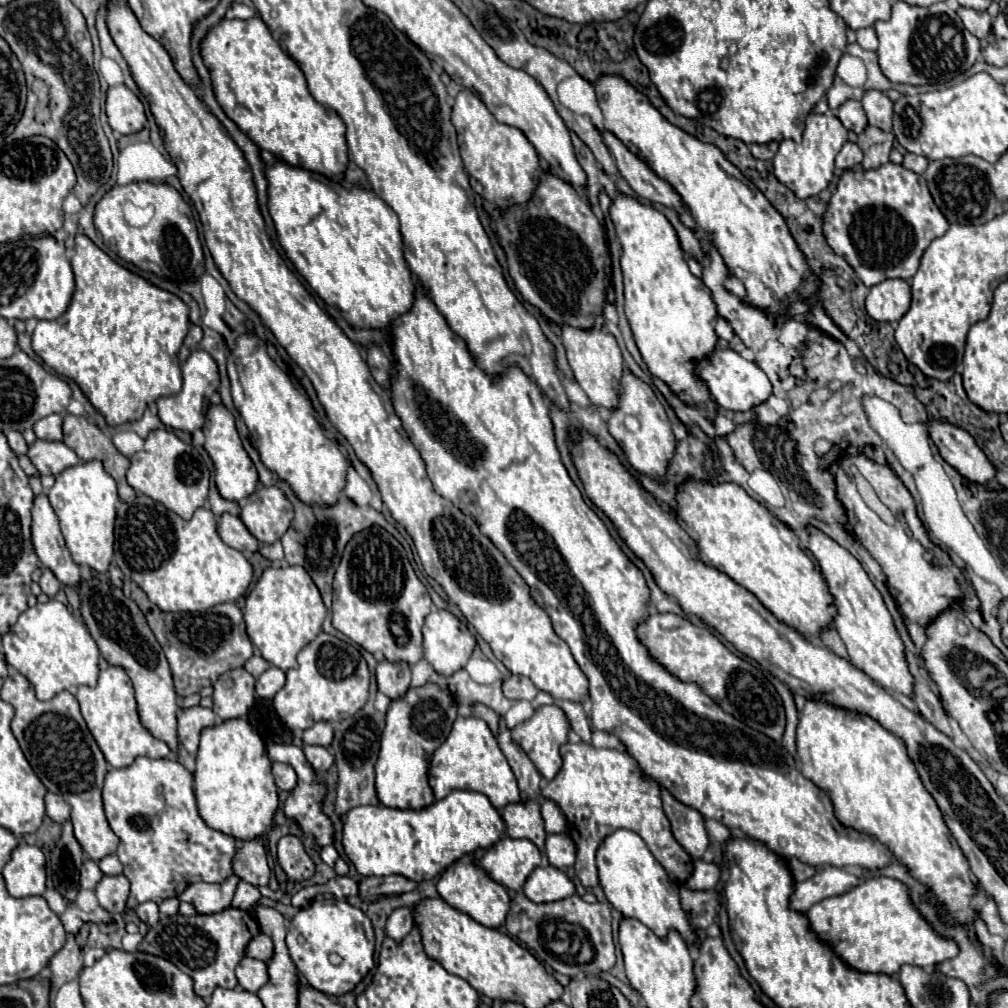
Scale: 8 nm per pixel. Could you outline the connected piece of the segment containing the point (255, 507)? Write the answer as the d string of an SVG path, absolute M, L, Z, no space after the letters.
M258 486L252 496L240 502L240 508L244 526L260 544L278 542L294 518L294 508L280 488Z

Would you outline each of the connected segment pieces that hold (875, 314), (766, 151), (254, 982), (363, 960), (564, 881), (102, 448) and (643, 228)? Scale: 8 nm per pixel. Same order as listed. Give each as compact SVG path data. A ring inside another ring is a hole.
M884 280L866 296L868 316L876 322L898 322L910 308L910 284L906 280Z
M752 144L752 146L750 146L750 152L752 152L756 158L770 160L770 158L774 156L774 152L776 152L776 146L772 146L772 144L764 144L764 146L760 146L760 144Z
M244 956L240 960L240 964L236 966L236 978L238 984L248 990L248 992L258 992L258 988L262 988L268 982L268 972L266 972L266 964L262 960Z
M336 898L314 900L302 908L288 926L286 946L298 974L324 994L342 996L352 992L374 968L376 938L370 918L360 908Z
M546 864L546 866L538 866L528 880L522 886L524 896L528 896L528 900L542 904L542 902L556 902L562 898L568 898L574 894L574 884L568 880L568 876Z
M66 414L62 432L64 432L62 442L68 444L82 462L100 460L104 464L104 470L118 484L118 496L122 502L132 502L136 498L136 492L126 482L126 470L130 466L128 458L114 448L112 440L104 436L98 426L90 424L84 416Z
M618 194L618 200L612 202L610 216L612 216L614 228L616 228L616 236L622 244L620 264L622 264L622 274L624 274L626 318L630 322L636 346L638 346L648 370L652 372L652 376L664 380L664 384L682 402L686 402L688 406L706 410L706 418L714 422L718 404L712 400L704 380L700 380L696 376L696 364L700 364L702 360L712 356L712 352L716 350L716 344L718 344L718 336L714 332L718 312L716 312L716 304L712 300L710 290L706 288L706 284L700 278L692 276L692 272L684 260L684 252L680 248L676 230L672 228L672 224L666 220L666 216L662 212L658 212L650 204L638 202L636 198Z

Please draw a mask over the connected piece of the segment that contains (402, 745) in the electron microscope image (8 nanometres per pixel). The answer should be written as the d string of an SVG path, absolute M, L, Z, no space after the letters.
M436 684L410 688L404 698L390 704L376 760L376 794L384 806L420 810L434 802L434 794L428 784L428 756L432 756L446 740L454 720L456 702L448 690L442 690Z

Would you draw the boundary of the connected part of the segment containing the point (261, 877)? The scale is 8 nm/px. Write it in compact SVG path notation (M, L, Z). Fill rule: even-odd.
M262 838L242 842L240 848L236 848L236 860L232 860L232 866L234 874L240 876L240 880L258 888L268 886L272 872L266 862L266 850L262 846Z

